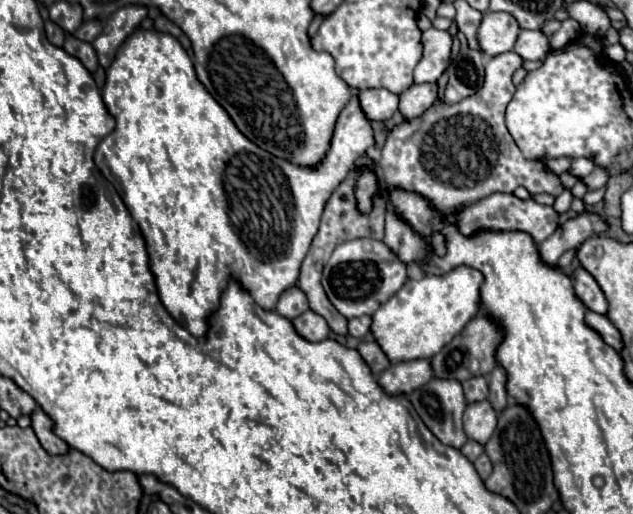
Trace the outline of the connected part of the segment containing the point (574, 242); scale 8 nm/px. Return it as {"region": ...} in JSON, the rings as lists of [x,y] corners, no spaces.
{"region":[[[581,213],[575,219],[557,227],[557,231],[537,247],[539,257],[545,265],[555,265],[557,259],[567,249],[579,247],[585,239],[589,239],[595,233],[601,233],[605,227],[607,225],[603,223],[603,217],[593,215],[593,213]]]}

